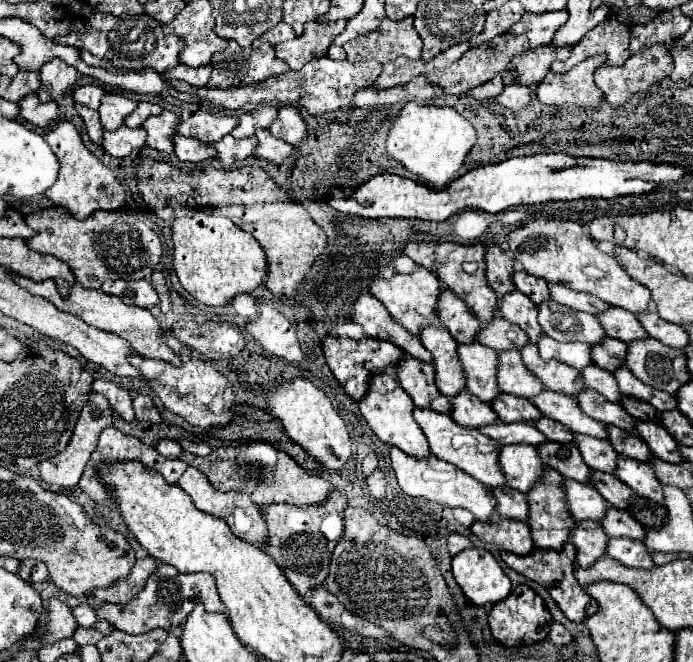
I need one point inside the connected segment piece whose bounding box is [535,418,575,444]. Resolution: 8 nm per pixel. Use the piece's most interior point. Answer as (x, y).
(555, 431)

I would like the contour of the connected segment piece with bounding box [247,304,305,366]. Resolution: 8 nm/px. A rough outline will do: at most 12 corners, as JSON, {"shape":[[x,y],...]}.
{"shape":[[261,304],[247,324],[265,352],[303,364],[295,326]]}

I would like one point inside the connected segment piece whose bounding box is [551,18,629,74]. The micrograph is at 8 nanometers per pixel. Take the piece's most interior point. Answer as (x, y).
(611, 38)

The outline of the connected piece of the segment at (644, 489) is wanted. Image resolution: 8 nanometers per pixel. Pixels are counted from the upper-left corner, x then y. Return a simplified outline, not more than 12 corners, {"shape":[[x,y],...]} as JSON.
{"shape":[[619,458],[615,476],[639,496],[663,502],[649,464]]}

